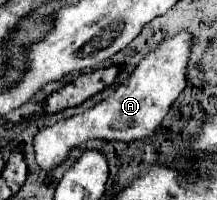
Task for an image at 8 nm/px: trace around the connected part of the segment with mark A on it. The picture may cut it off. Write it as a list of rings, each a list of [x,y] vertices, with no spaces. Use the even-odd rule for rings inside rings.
[[[179,32],[171,38],[165,38],[155,50],[151,50],[127,76],[121,80],[119,88],[107,96],[105,100],[97,102],[93,108],[85,110],[67,120],[59,120],[57,124],[43,128],[35,136],[35,156],[37,164],[45,170],[55,168],[59,162],[67,158],[67,154],[89,140],[121,140],[131,142],[145,136],[151,136],[165,114],[169,112],[175,98],[183,92],[187,84],[187,64],[193,46],[193,36],[189,32]]]

